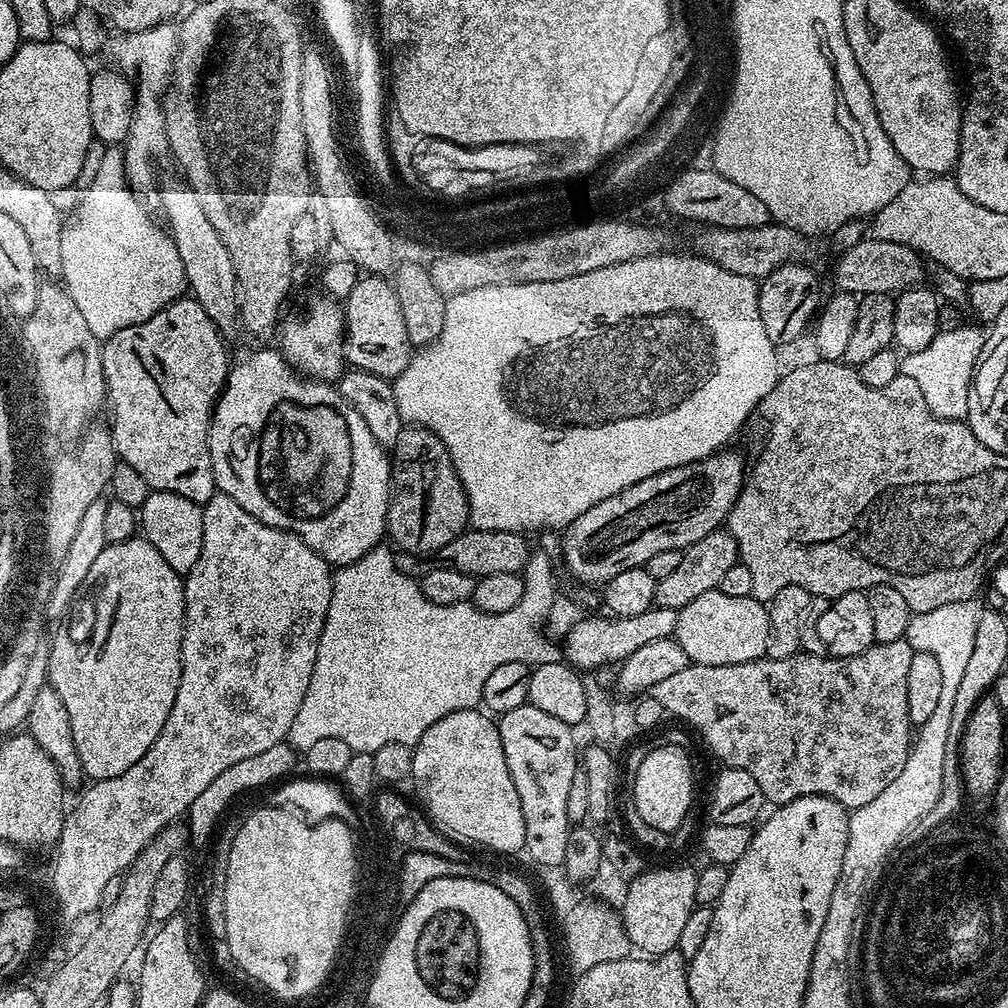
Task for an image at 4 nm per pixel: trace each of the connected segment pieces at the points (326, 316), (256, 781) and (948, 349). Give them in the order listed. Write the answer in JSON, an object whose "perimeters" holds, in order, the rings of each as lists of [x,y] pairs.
{"perimeters":[[[[335,299],[316,300],[301,316],[292,316],[278,328],[278,350],[305,377],[325,382],[339,381],[346,371],[344,359],[344,314]]],[[[285,742],[270,746],[270,750],[262,750],[262,754],[242,758],[242,762],[236,762],[234,766],[222,770],[222,774],[218,774],[218,778],[214,778],[214,782],[210,782],[210,786],[206,786],[206,790],[202,790],[202,794],[198,794],[198,798],[194,798],[194,802],[187,810],[186,823],[191,843],[193,845],[204,844],[211,838],[212,827],[215,826],[216,819],[227,810],[228,803],[235,796],[240,796],[243,792],[250,791],[251,788],[264,788],[267,784],[275,785],[277,782],[283,781],[289,775],[287,772],[295,764],[298,764],[297,749]]],[[[963,326],[958,330],[939,331],[934,342],[926,346],[926,350],[909,352],[900,356],[900,371],[903,375],[914,378],[914,382],[918,382],[918,386],[922,389],[922,398],[926,398],[926,406],[930,406],[934,415],[947,420],[964,420],[968,415],[968,396],[972,392],[972,377],[975,376],[976,365],[980,363],[985,351],[985,333],[983,336],[976,328]]]]}

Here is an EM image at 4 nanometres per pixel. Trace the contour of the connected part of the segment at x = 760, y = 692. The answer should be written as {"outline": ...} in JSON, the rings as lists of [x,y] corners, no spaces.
{"outline":[[[895,640],[885,644],[872,644],[866,651],[857,656],[844,658],[829,658],[824,654],[797,654],[790,658],[778,658],[777,660],[755,660],[753,664],[731,664],[730,666],[710,666],[702,668],[699,666],[689,666],[678,670],[678,674],[670,674],[666,682],[658,682],[650,689],[651,695],[662,704],[665,713],[677,716],[680,720],[685,720],[692,728],[697,728],[704,735],[704,740],[708,743],[708,748],[721,761],[721,765],[738,770],[746,770],[746,774],[754,777],[754,782],[762,786],[762,794],[769,805],[779,806],[794,802],[800,796],[829,796],[834,798],[849,810],[866,806],[866,802],[874,802],[894,778],[898,778],[898,773],[902,771],[902,766],[906,766],[908,751],[912,749],[914,739],[914,726],[908,717],[906,710],[906,686],[908,685],[908,675],[910,674],[910,658],[913,650],[908,645],[908,641]]]}

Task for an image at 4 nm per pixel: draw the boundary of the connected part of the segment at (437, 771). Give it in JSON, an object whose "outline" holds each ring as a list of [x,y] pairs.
{"outline":[[[467,708],[446,714],[446,718],[438,718],[438,722],[434,722],[434,726],[430,726],[430,730],[426,730],[426,734],[422,734],[422,738],[412,748],[411,779],[416,780],[424,795],[427,815],[445,833],[461,841],[473,840],[496,852],[519,853],[523,849],[526,822],[522,818],[522,802],[518,802],[518,790],[514,790],[514,778],[510,778],[506,754],[502,754],[500,729],[491,715],[476,708]]]}

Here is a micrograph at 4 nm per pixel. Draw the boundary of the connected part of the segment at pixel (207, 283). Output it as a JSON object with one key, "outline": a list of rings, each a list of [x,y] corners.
{"outline":[[[172,180],[160,188],[160,204],[164,207],[165,218],[168,219],[167,231],[171,240],[176,243],[191,299],[197,300],[202,310],[210,314],[221,336],[231,338],[236,328],[238,332],[240,314],[234,264],[230,262],[230,254],[226,254],[226,246],[222,246],[222,238],[218,238],[214,226],[210,226],[210,218],[206,218],[202,202],[198,202],[198,194],[194,194],[194,190],[189,188],[187,183],[177,180]]]}

